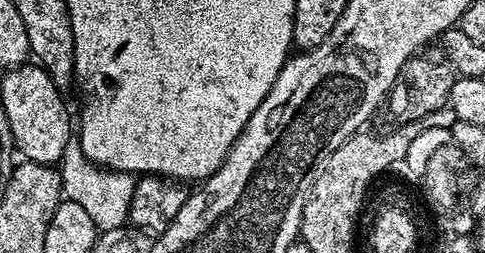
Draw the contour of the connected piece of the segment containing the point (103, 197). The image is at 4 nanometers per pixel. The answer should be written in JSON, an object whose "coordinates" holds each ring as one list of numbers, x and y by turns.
{"coordinates":[[75,137,69,139,64,149,64,157,60,161,59,170,64,198,68,202,82,206,90,214,91,221,94,221,100,232,110,231,126,224,137,182,130,172,111,171,92,164,81,150,80,140]]}

